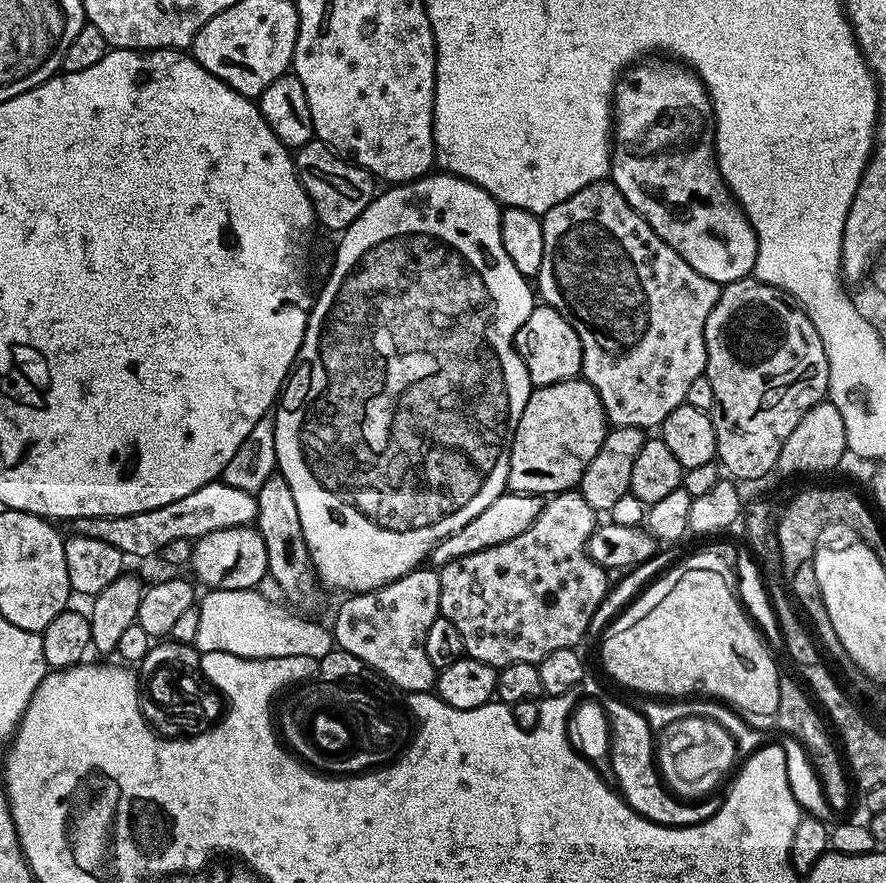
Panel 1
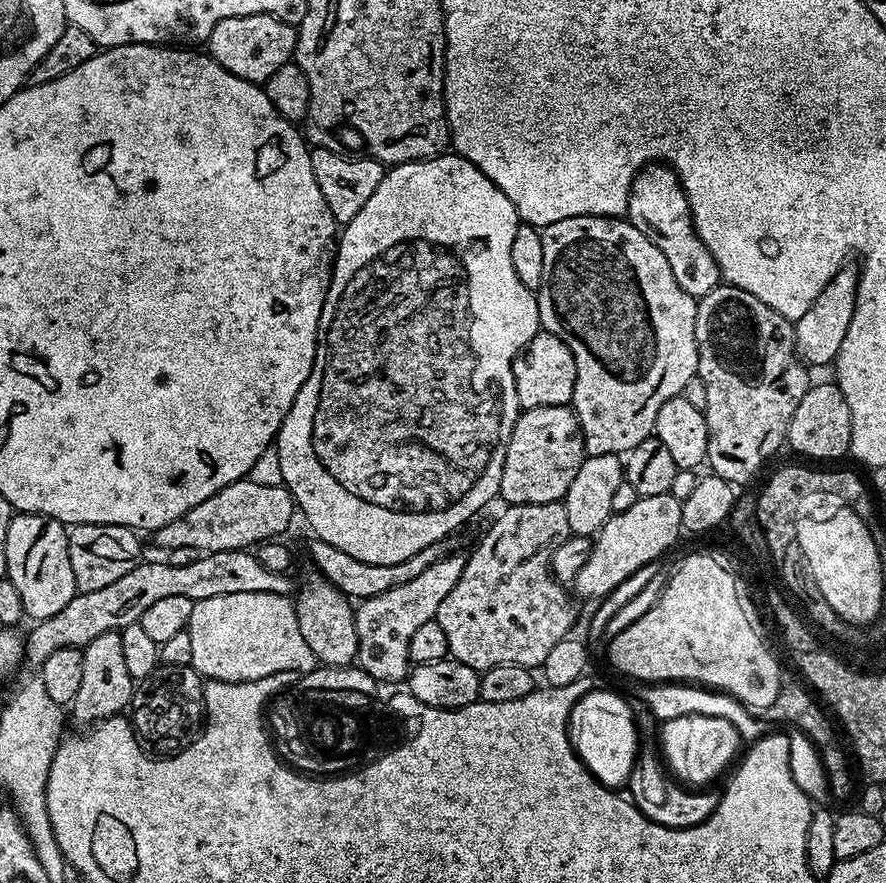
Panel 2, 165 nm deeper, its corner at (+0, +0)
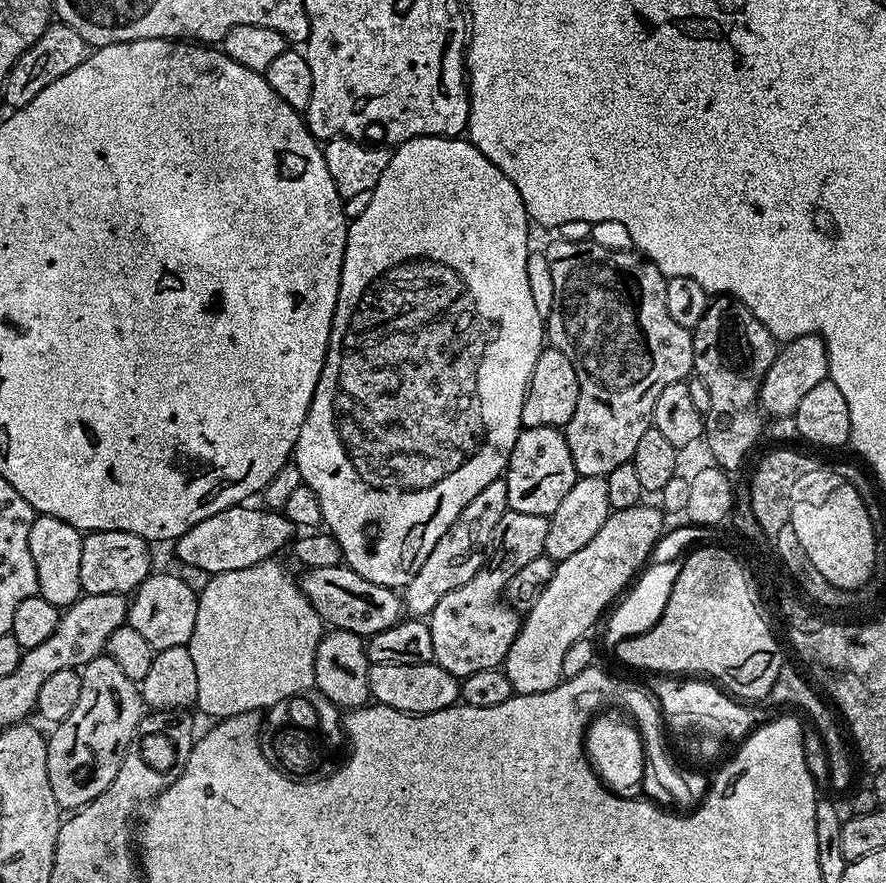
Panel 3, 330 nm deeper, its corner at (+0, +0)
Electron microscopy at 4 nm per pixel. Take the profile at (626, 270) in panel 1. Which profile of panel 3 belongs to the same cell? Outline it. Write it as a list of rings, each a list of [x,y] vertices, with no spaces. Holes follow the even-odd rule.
[[[556,240],[549,248],[543,249],[544,257],[550,262],[550,274],[554,278],[554,306],[546,318],[546,340],[551,347],[562,350],[562,354],[566,354],[566,358],[570,358],[570,362],[574,362],[574,370],[578,374],[578,386],[580,387],[578,406],[574,410],[570,422],[562,429],[566,442],[570,446],[570,458],[574,458],[577,477],[606,477],[610,474],[610,470],[629,463],[634,450],[638,450],[638,441],[642,439],[642,434],[646,434],[646,430],[653,427],[652,411],[658,402],[658,394],[662,394],[662,390],[666,390],[666,386],[679,380],[687,381],[693,375],[694,346],[692,345],[691,331],[678,326],[678,322],[674,322],[674,318],[670,318],[670,310],[666,310],[668,280],[662,274],[662,270],[658,270],[658,266],[654,266],[654,262],[649,260],[647,256],[636,250],[631,251],[615,252],[614,249],[607,248],[604,244],[595,244],[592,240]]]

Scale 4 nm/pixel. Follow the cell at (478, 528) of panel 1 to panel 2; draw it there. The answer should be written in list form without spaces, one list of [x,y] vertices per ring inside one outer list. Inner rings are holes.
[[[312,538],[308,544],[308,552],[315,564],[313,566],[331,585],[336,587],[341,593],[352,600],[361,600],[366,597],[373,597],[374,594],[385,593],[386,590],[392,590],[396,586],[400,586],[405,582],[410,582],[413,578],[418,578],[423,570],[440,561],[442,557],[449,553],[450,548],[447,541],[432,543],[430,546],[424,547],[418,554],[412,555],[408,559],[404,559],[400,563],[394,564],[370,564],[362,562],[360,559],[352,558],[345,551],[338,550],[336,546],[319,538]]]

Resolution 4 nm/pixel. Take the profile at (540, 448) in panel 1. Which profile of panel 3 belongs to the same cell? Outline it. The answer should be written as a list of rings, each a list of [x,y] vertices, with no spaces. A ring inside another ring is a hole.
[[[534,426],[520,431],[506,469],[506,490],[511,511],[550,517],[554,510],[558,510],[562,498],[570,494],[570,486],[574,486],[577,479],[574,458],[570,458],[570,446],[561,429]]]

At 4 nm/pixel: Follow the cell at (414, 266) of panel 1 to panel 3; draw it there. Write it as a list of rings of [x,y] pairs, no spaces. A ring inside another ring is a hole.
[[[419,136],[413,140],[407,140],[406,143],[399,145],[393,151],[386,170],[382,170],[382,178],[378,178],[376,187],[372,189],[367,200],[368,205],[361,210],[360,217],[357,220],[355,217],[348,226],[348,241],[340,271],[338,302],[332,319],[330,342],[326,350],[322,374],[318,378],[318,386],[312,395],[310,410],[306,414],[306,422],[302,422],[302,430],[298,434],[294,463],[296,469],[300,471],[302,484],[309,487],[317,498],[318,506],[321,508],[323,527],[337,540],[338,546],[341,548],[343,563],[347,567],[353,568],[358,574],[362,574],[362,578],[366,578],[370,582],[381,584],[387,588],[404,590],[404,587],[407,589],[411,585],[418,570],[422,570],[422,562],[426,562],[426,558],[430,558],[430,550],[434,550],[434,542],[438,542],[438,538],[442,538],[442,534],[446,534],[446,530],[452,525],[454,518],[458,518],[458,514],[464,509],[466,502],[470,502],[470,498],[474,498],[474,494],[479,494],[485,486],[490,486],[490,482],[499,480],[505,475],[508,459],[514,450],[514,442],[522,430],[520,419],[522,418],[524,393],[528,391],[534,362],[538,362],[538,354],[546,344],[546,320],[545,317],[538,314],[538,310],[534,306],[534,298],[530,295],[530,282],[526,282],[526,258],[530,251],[530,245],[528,245],[528,228],[530,229],[528,211],[524,209],[524,203],[514,186],[514,182],[510,182],[510,178],[506,178],[506,174],[502,174],[502,170],[498,170],[498,166],[494,166],[494,162],[487,160],[467,139],[451,136]]]

